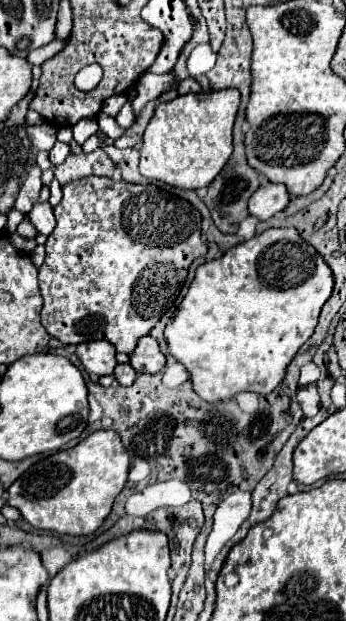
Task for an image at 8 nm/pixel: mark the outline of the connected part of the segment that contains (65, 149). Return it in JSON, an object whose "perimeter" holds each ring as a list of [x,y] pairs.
{"perimeter":[[[56,143],[54,147],[52,147],[52,151],[50,151],[50,163],[52,165],[60,165],[60,163],[64,163],[64,159],[68,157],[68,153],[70,153],[70,147],[66,145],[66,143]]]}

